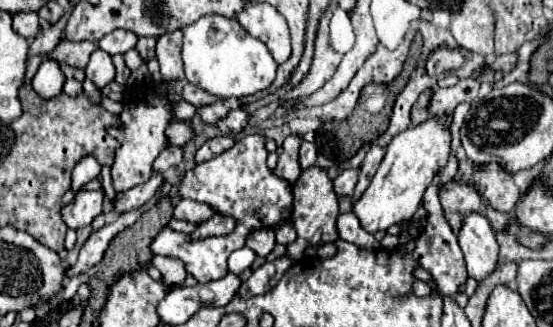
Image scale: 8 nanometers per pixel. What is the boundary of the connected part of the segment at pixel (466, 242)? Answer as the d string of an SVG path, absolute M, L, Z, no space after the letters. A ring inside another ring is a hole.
M478 213L466 215L458 233L458 243L466 257L468 277L478 283L484 281L484 277L488 277L488 273L498 265L498 245L490 223Z

